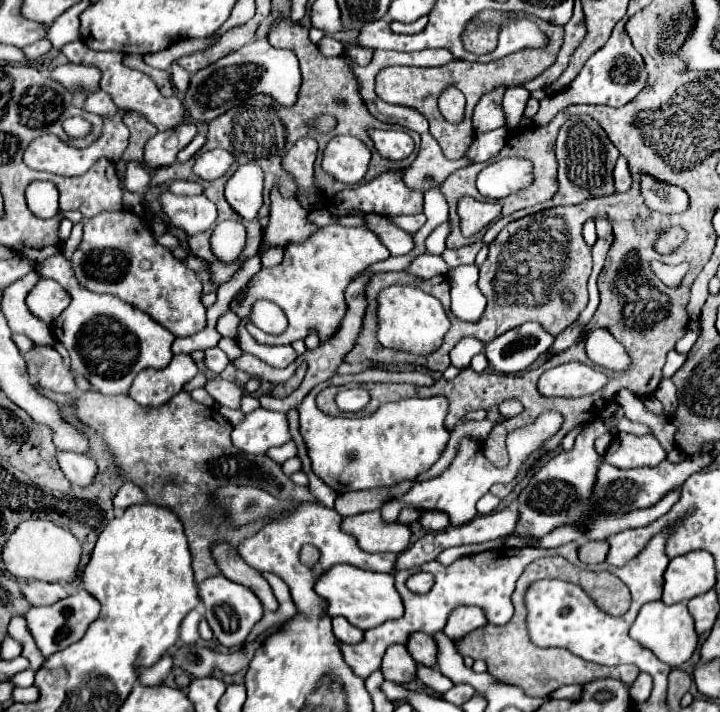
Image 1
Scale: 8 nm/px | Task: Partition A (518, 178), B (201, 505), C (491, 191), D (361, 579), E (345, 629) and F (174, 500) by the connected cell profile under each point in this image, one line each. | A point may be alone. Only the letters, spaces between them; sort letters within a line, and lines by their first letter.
A C
B F
D
E

